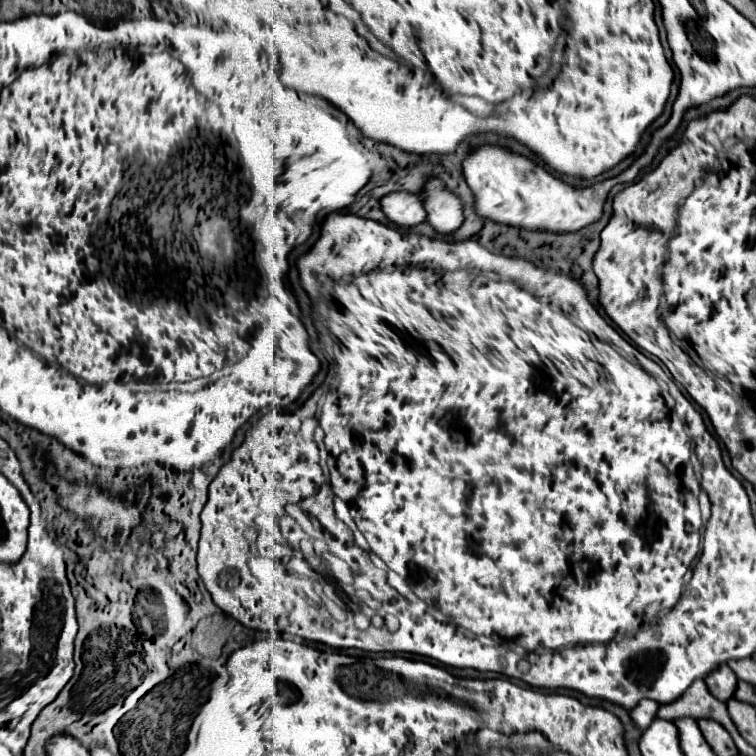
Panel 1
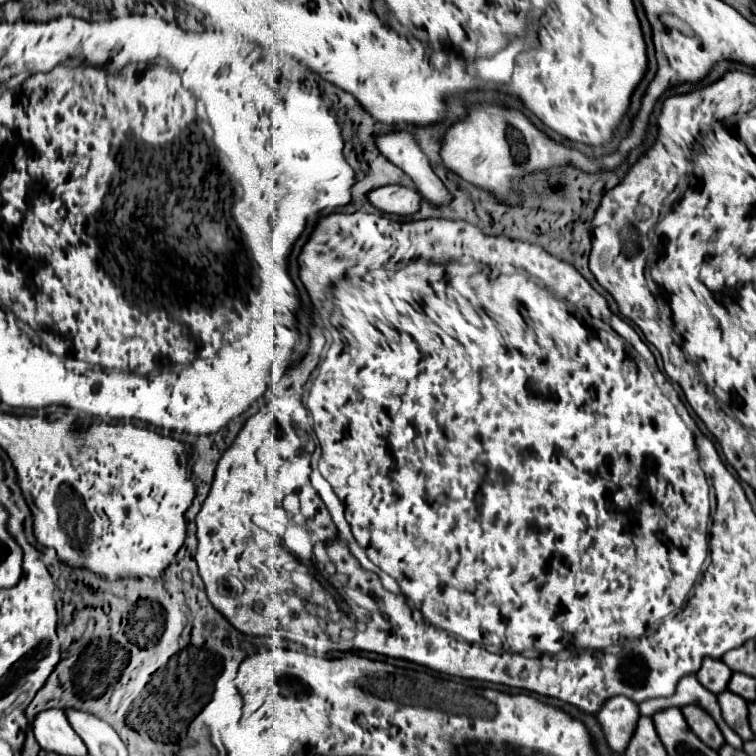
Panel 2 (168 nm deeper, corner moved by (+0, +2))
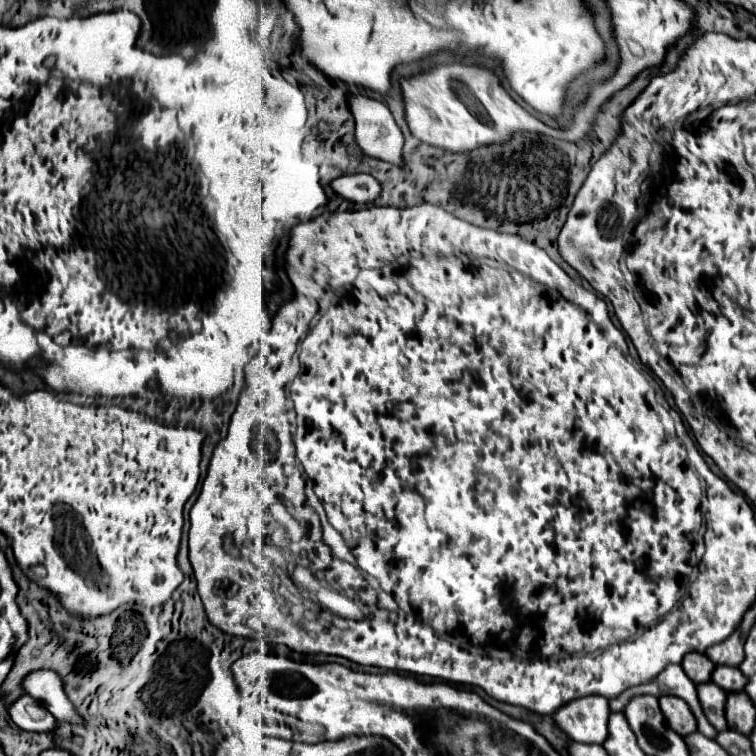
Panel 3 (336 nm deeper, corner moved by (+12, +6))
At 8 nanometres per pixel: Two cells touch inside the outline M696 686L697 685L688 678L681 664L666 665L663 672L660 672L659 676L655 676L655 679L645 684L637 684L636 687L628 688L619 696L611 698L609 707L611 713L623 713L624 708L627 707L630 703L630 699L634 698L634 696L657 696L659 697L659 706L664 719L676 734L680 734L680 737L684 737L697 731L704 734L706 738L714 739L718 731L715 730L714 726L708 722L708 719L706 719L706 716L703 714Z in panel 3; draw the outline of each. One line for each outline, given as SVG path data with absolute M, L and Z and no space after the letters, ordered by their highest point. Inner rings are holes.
M681 664L666 665L663 672L655 679L645 684L637 684L636 687L624 690L619 696L611 698L609 707L611 713L623 713L624 708L630 703L634 696L651 695L651 696L677 696L685 700L688 707L694 714L697 723L697 732L704 734L706 738L714 739L718 731L708 722L704 716L699 699L696 684L688 678Z
M671 695L660 696L659 706L668 726L680 737L697 731L696 719L685 700Z

